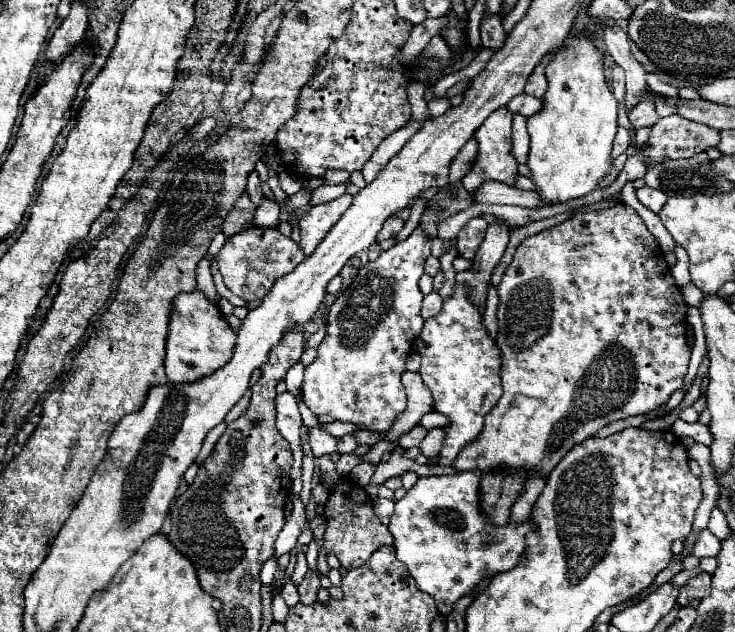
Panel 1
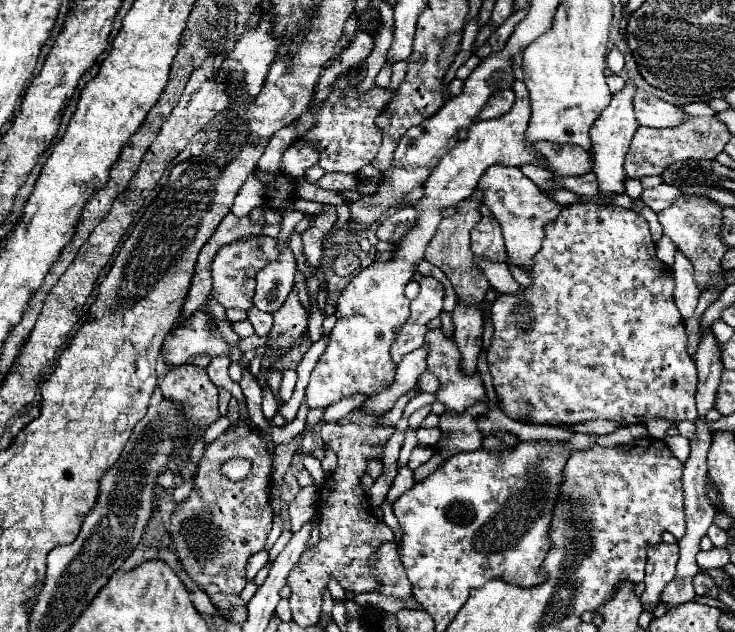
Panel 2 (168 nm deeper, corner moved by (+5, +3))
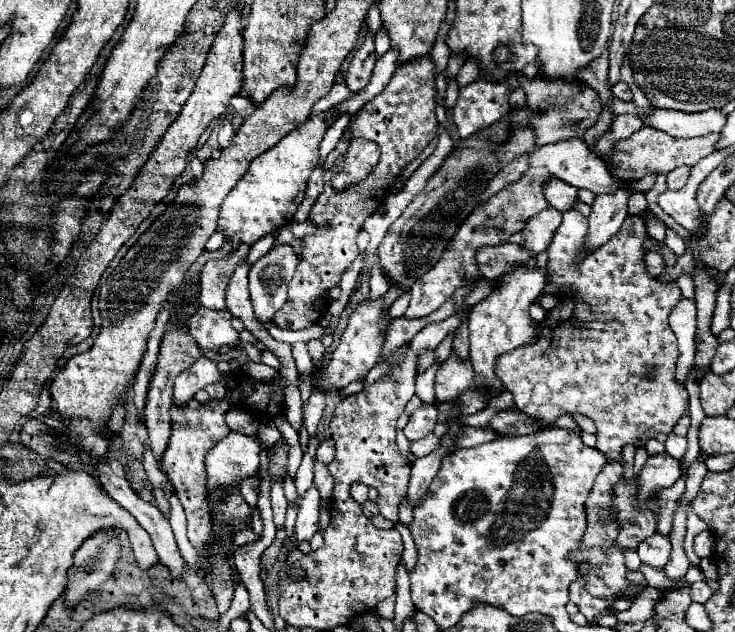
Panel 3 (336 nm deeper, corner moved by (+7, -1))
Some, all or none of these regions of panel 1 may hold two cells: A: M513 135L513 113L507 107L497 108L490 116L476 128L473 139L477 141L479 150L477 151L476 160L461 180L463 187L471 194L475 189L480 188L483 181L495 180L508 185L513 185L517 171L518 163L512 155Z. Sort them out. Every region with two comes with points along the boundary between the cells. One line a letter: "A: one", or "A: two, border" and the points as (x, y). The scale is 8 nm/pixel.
A: one

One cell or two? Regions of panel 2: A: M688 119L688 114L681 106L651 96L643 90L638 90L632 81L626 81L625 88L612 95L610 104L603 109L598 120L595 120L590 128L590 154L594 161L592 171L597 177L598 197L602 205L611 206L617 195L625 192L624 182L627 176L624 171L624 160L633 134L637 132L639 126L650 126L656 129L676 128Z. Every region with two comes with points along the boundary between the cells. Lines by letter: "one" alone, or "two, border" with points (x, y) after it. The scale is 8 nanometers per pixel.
A: two, border (638, 90), (632, 96), (632, 105), (635, 117), (640, 125)

